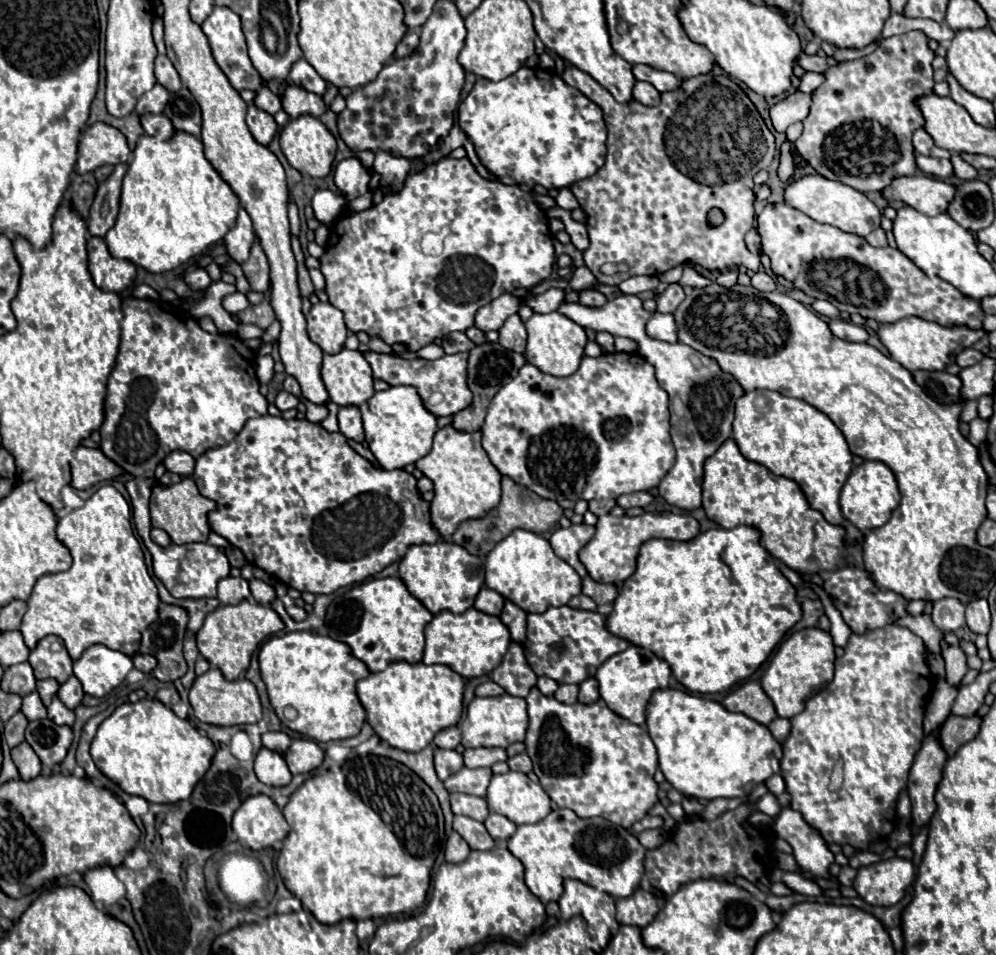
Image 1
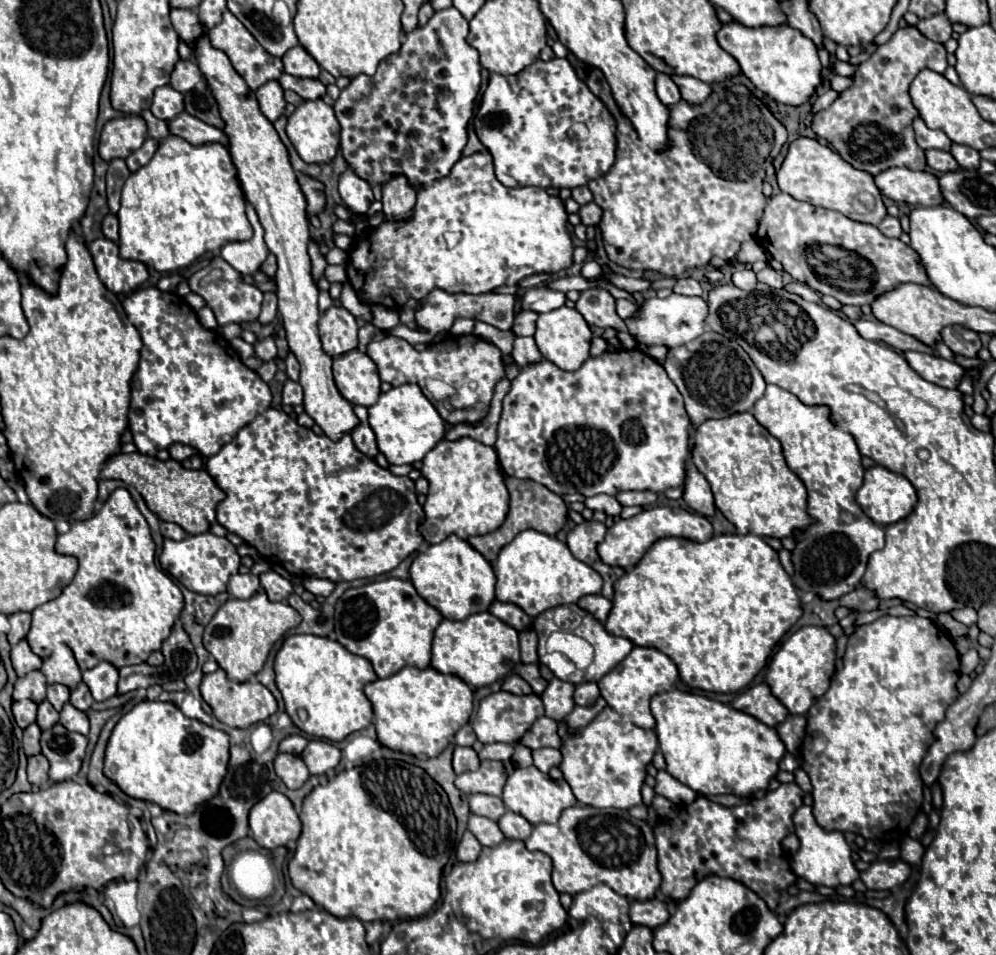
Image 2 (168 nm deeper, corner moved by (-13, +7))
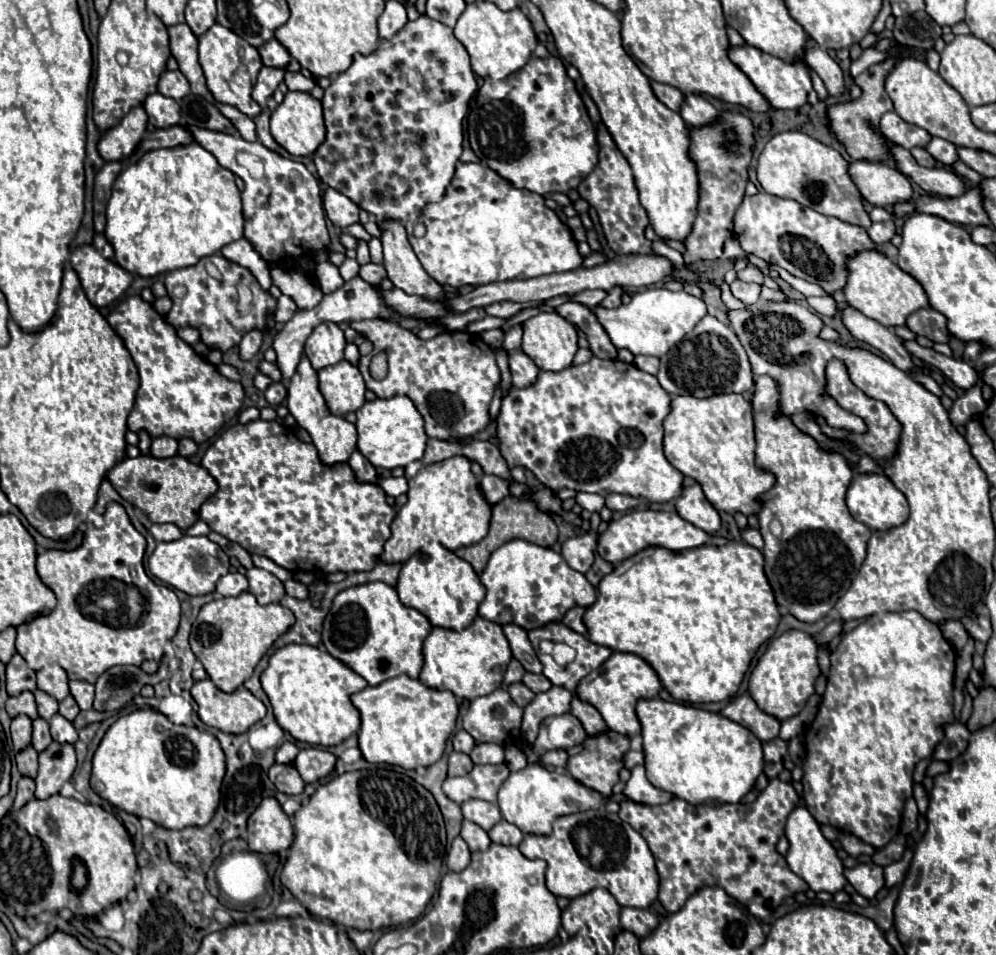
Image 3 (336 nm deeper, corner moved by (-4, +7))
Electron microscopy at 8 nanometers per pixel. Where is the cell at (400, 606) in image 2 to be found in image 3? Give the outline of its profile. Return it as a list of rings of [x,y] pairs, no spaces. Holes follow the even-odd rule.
[[[370,582],[336,594],[324,620],[322,642],[334,658],[350,666],[370,686],[378,686],[400,674],[418,678],[422,668],[422,642],[430,630],[430,620],[422,612],[404,606],[392,586]]]

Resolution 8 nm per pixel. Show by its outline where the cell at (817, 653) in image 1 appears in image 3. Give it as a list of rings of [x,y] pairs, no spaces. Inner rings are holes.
[[[788,630],[788,632],[780,634],[778,638],[774,638],[750,674],[748,692],[754,698],[754,702],[766,714],[770,714],[778,720],[786,720],[786,718],[796,716],[804,708],[806,700],[816,690],[814,684],[816,684],[816,678],[820,674],[816,654],[818,654],[818,644],[806,632]]]

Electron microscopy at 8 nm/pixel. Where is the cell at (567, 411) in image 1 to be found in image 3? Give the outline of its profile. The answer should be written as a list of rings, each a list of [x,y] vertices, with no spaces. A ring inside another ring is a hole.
[[[592,358],[584,364],[578,364],[578,366],[568,366],[564,368],[562,372],[546,372],[546,370],[540,370],[538,378],[534,384],[530,384],[528,388],[514,388],[510,386],[510,390],[506,392],[506,396],[502,398],[502,408],[500,408],[500,414],[498,414],[498,420],[496,420],[496,438],[498,438],[498,448],[500,448],[500,454],[504,456],[508,468],[524,468],[524,470],[530,470],[546,488],[558,492],[562,488],[570,488],[570,490],[576,490],[576,492],[596,492],[600,496],[608,496],[612,492],[618,492],[618,494],[628,494],[628,496],[636,496],[636,498],[646,498],[650,502],[668,502],[672,498],[678,498],[680,496],[680,486],[682,486],[682,472],[678,472],[664,456],[664,418],[668,416],[670,412],[670,396],[668,392],[664,392],[664,388],[660,388],[656,376],[652,374],[646,374],[642,372],[640,368],[636,368],[634,364],[628,364],[628,362],[622,362],[622,360],[600,360],[600,358]]]

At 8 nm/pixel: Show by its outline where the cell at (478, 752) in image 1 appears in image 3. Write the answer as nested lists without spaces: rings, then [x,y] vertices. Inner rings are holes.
[[[476,744],[470,758],[474,764],[502,764],[504,748],[498,744]]]

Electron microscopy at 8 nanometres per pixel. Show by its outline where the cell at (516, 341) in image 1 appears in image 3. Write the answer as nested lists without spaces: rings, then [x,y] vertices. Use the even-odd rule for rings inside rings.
[[[520,348],[508,352],[510,356],[510,372],[512,372],[512,386],[524,388],[530,386],[538,376],[538,366],[532,362],[528,354],[524,354]]]

